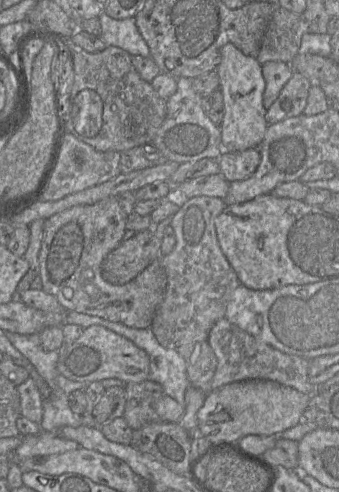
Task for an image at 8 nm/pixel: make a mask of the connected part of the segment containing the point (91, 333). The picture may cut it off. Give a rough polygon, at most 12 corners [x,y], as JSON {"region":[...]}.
{"region":[[100,325],[59,350],[60,375],[148,380],[148,354]]}

